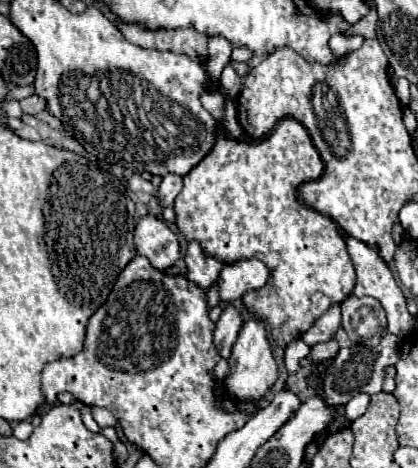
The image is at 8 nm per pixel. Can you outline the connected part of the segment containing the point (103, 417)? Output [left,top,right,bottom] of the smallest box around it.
[91,406,117,428]

